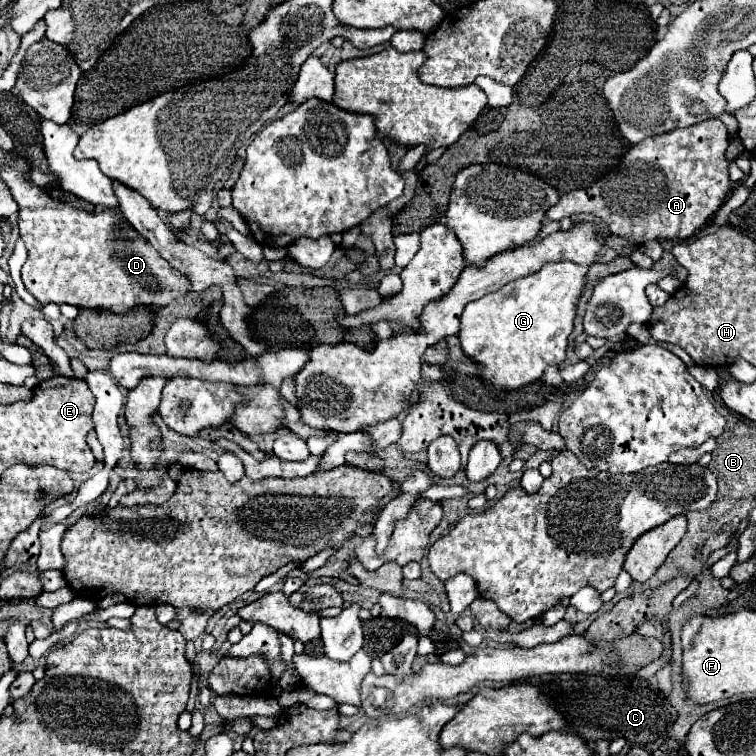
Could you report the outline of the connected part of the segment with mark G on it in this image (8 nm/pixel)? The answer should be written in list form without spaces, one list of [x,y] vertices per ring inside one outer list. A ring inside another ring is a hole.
[[[558,261],[550,265],[542,265],[538,273],[530,273],[510,285],[504,285],[500,291],[484,295],[466,305],[460,317],[460,345],[466,355],[470,355],[480,371],[482,379],[498,389],[520,389],[532,381],[536,381],[546,367],[560,365],[566,359],[568,335],[572,333],[572,321],[576,317],[578,301],[582,297],[586,285],[586,267],[576,265],[572,261]]]

